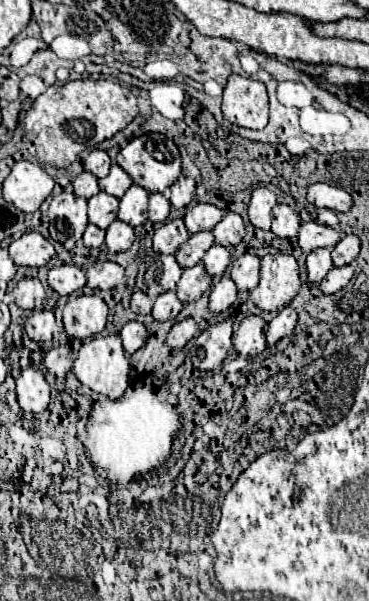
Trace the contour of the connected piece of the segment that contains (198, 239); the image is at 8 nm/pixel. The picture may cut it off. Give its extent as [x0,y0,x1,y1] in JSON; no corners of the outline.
[175,232,213,268]

